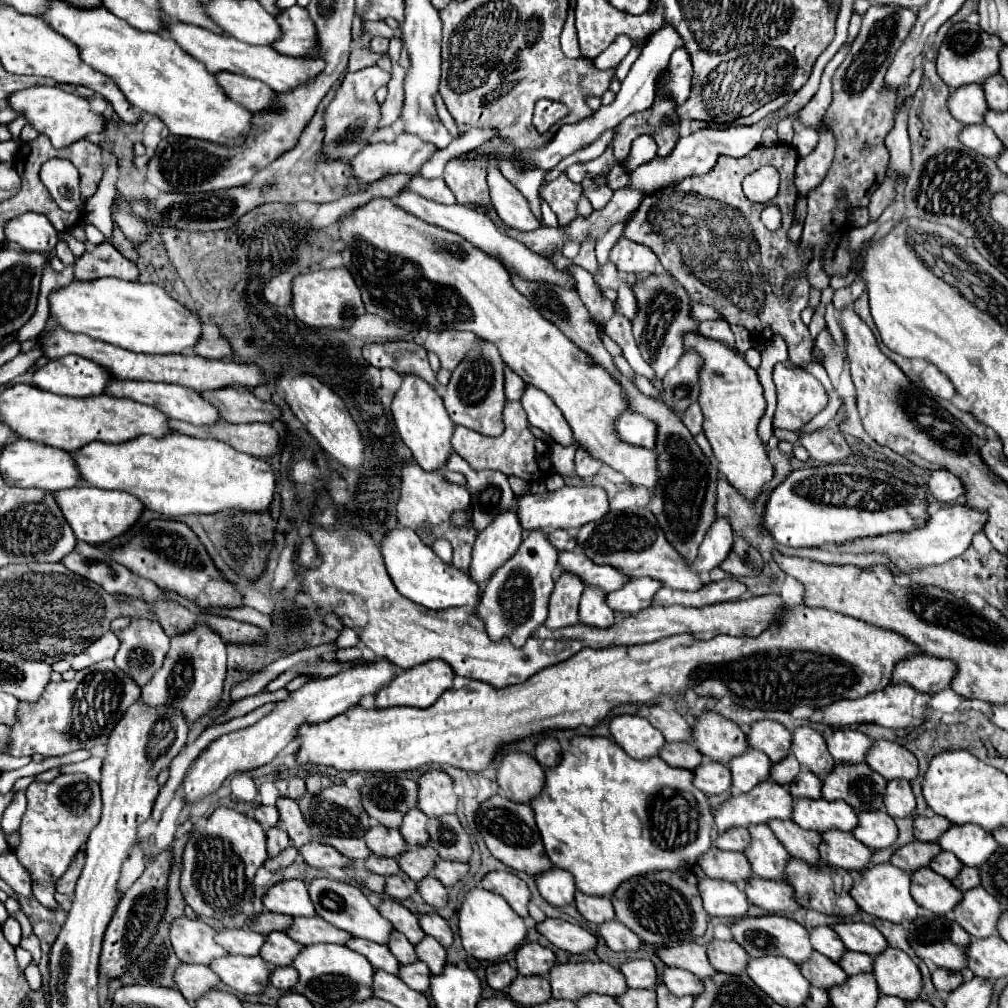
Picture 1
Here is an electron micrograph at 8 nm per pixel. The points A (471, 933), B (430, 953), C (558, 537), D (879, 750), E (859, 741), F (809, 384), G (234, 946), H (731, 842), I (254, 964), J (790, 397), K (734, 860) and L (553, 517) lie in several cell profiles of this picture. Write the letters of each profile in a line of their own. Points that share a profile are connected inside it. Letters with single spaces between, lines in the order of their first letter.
A
B
C
D
E
F J
G
H
I
K
L

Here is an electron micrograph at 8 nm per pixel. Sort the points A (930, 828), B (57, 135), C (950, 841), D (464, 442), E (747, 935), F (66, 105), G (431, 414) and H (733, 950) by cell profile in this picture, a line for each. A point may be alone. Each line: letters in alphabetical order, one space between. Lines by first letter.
A
B F
C
D
E
G
H

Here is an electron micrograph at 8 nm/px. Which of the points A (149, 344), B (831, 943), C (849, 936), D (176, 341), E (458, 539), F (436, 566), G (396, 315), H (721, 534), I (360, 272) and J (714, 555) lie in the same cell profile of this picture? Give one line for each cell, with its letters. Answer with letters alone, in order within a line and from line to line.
A D
B
C
E
F
G I
H J

